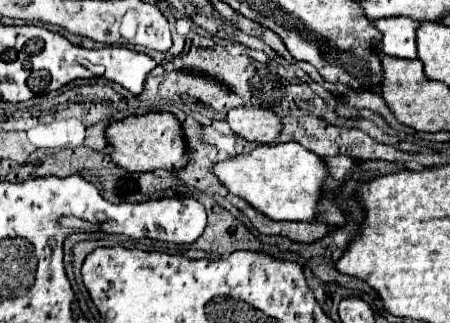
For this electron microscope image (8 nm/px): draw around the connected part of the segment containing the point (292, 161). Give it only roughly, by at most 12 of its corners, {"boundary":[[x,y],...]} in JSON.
{"boundary":[[297,142],[213,166],[271,220],[315,222],[329,168]]}

